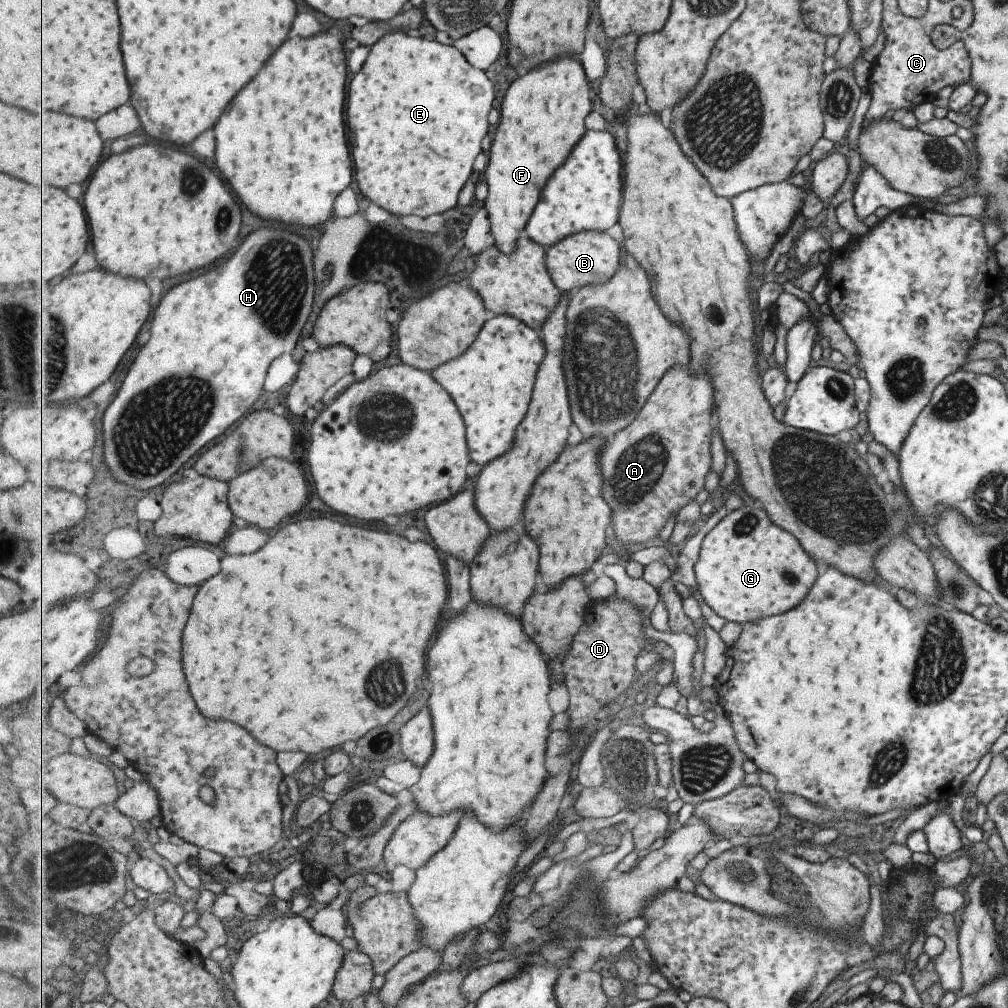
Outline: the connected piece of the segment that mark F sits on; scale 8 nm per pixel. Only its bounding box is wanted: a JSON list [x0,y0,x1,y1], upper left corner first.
[481,58,593,255]

